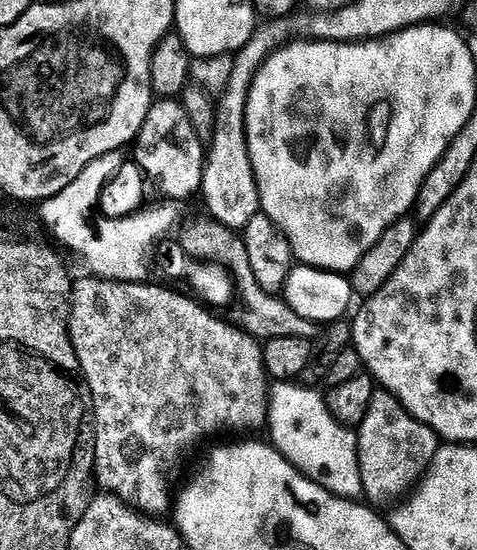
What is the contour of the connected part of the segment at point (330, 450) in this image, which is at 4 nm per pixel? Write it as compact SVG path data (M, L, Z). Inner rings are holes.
M296 381L278 382L270 389L267 431L273 437L273 449L278 450L300 474L336 498L360 499L363 491L356 433L333 419L323 394L297 385L301 384Z

